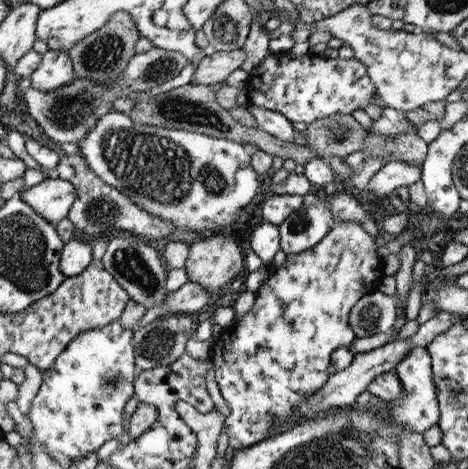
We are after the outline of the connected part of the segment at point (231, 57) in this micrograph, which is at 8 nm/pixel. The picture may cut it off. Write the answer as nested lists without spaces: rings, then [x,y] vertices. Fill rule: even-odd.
[[[242,49],[231,51],[206,51],[205,56],[194,68],[189,84],[193,86],[213,86],[226,80],[226,77],[239,69],[247,58]]]

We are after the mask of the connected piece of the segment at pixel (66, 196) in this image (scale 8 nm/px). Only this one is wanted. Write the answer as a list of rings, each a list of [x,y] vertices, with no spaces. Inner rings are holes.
[[[59,177],[46,178],[17,196],[54,227],[66,216],[74,199],[74,188]]]

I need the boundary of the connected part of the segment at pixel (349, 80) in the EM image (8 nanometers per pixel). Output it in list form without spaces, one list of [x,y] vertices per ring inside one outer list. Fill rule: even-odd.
[[[288,51],[271,52],[247,75],[248,104],[280,112],[289,122],[308,125],[330,114],[351,114],[367,104],[385,105],[374,93],[365,66],[355,58],[339,60],[309,52],[302,56],[292,56]]]

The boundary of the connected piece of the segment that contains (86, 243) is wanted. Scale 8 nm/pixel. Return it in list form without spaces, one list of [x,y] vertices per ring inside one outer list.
[[[76,234],[63,245],[58,269],[64,278],[79,274],[91,261],[91,239]]]

